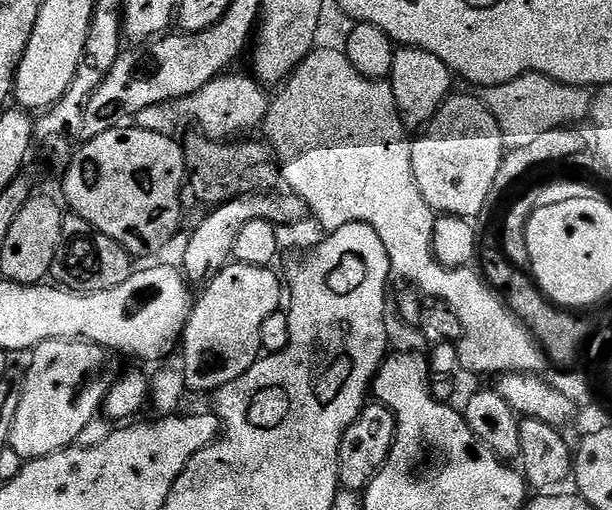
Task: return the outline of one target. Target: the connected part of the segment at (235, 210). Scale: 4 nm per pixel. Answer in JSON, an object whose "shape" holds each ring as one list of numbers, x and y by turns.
{"shape":[[291,192,283,193,277,193,275,196,241,196,209,209,208,215,197,224,196,231,189,236,188,243,184,246,182,273,189,283,207,284,226,265,226,259,234,248,234,240,238,240,238,232,242,232,242,228,246,228,246,224,250,224,255,218,270,222,277,228,296,226,299,222,309,221,306,200]]}

